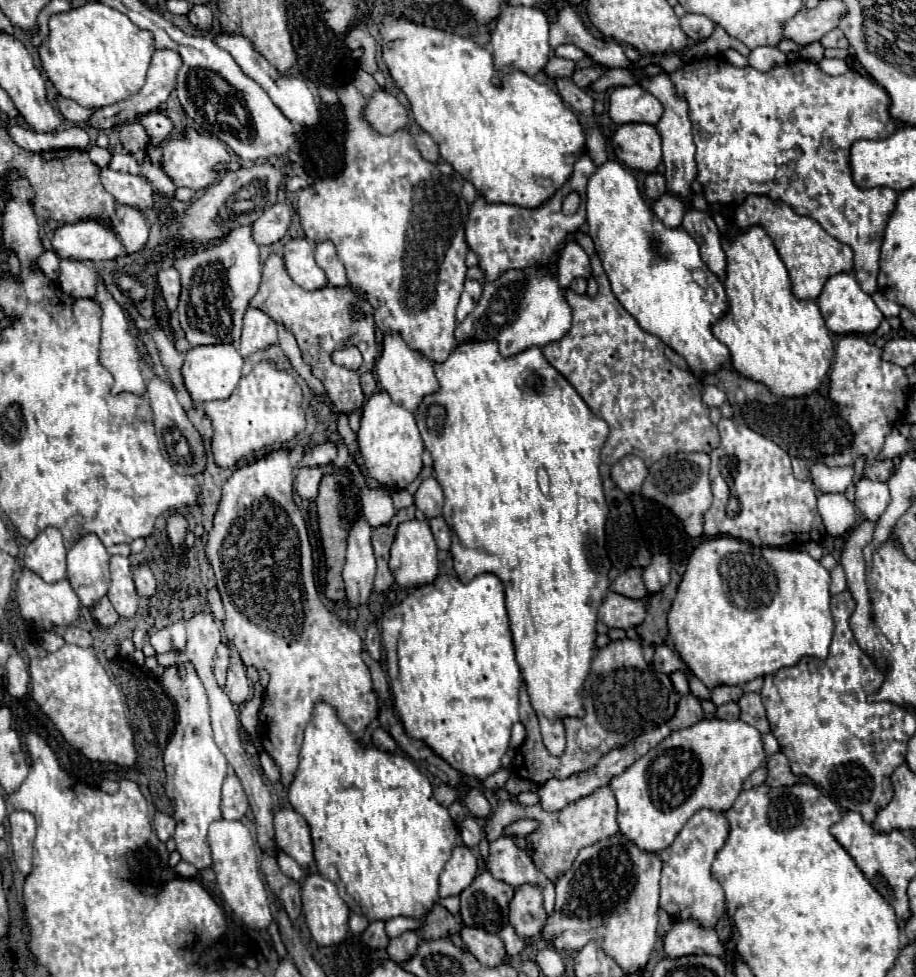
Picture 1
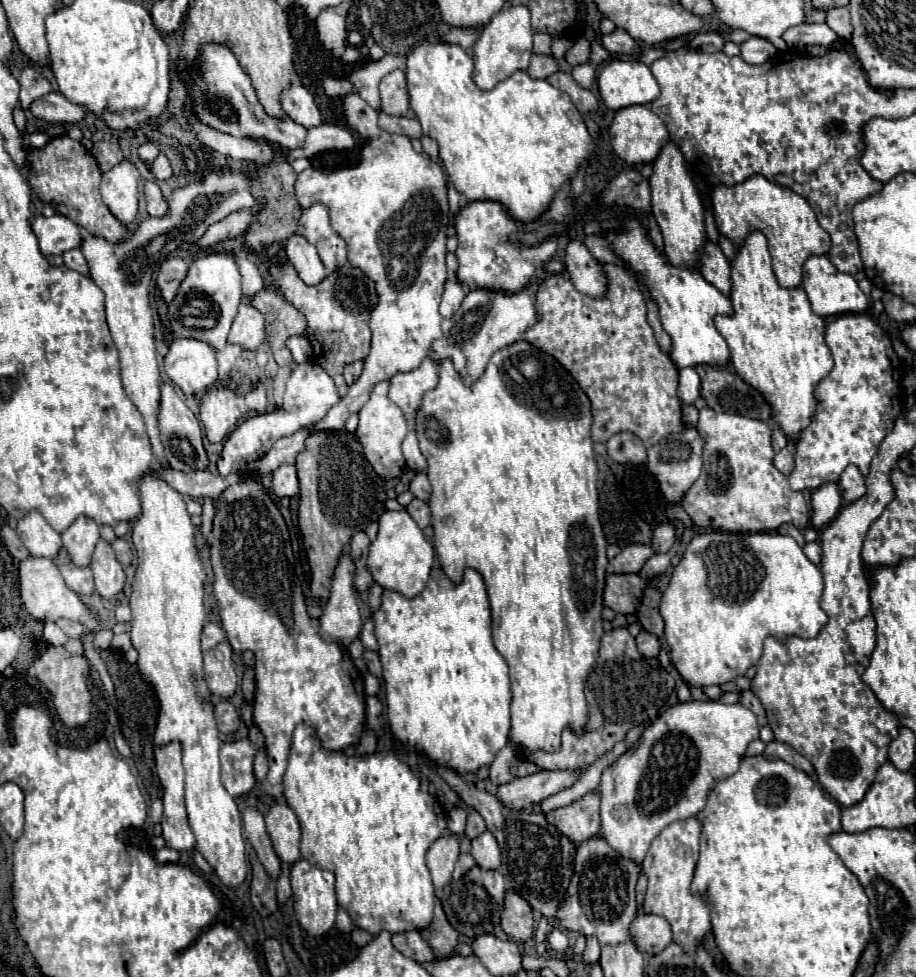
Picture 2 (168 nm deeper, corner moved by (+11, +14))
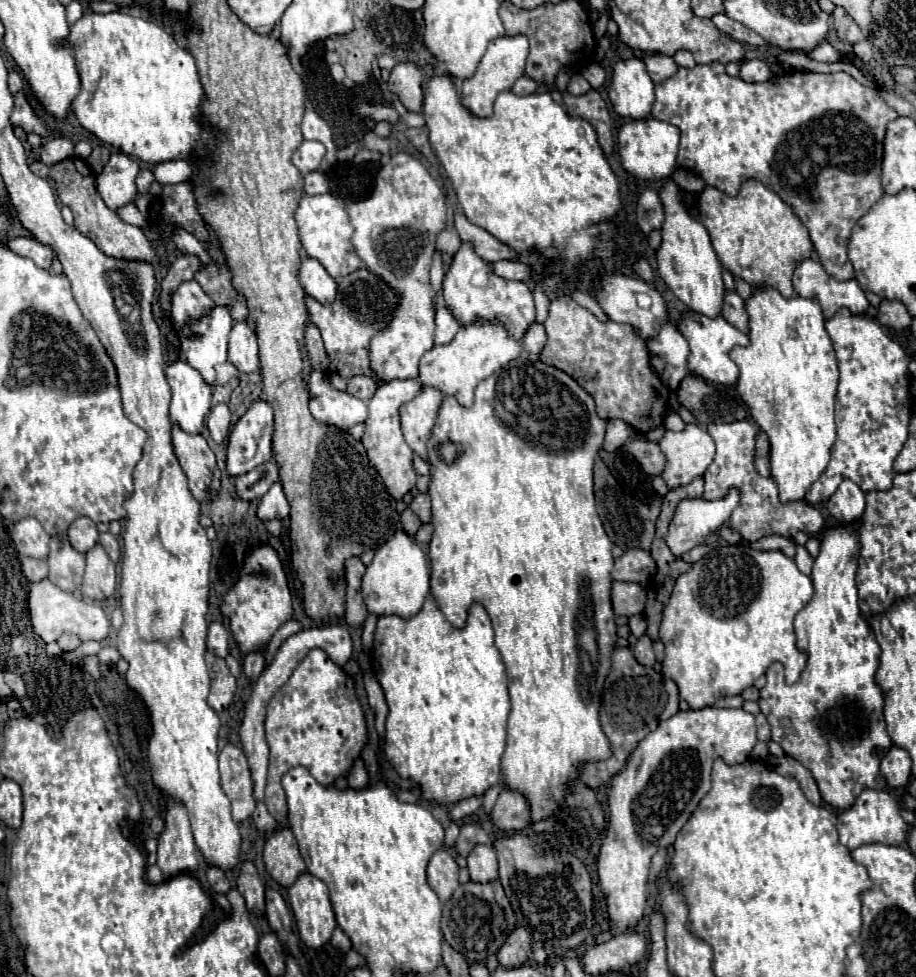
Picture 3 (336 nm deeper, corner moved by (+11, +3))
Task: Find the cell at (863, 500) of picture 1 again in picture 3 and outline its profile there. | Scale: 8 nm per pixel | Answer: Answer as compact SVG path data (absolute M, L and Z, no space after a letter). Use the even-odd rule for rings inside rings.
M842 480L838 490L828 500L828 510L840 522L854 522L860 520L866 508L864 492L852 480Z

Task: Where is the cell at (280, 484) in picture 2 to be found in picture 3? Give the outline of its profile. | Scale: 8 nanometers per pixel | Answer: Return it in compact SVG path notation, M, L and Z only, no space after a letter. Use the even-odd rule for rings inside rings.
M276 482L260 500L258 504L258 518L272 520L272 518L286 518L290 514L290 504L282 490L282 484Z

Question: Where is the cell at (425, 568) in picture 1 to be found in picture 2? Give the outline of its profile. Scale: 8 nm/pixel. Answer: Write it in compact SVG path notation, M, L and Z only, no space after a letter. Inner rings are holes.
M386 511L378 523L378 537L370 545L368 553L368 571L382 589L392 589L404 597L416 597L416 593L422 593L432 569L432 545L406 511Z

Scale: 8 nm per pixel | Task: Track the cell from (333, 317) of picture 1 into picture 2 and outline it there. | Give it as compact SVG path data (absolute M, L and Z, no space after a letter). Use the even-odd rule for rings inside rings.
M280 255L274 257L270 273L274 277L276 291L306 315L308 341L312 343L314 349L312 361L326 369L326 373L334 379L340 397L344 397L348 393L348 385L342 377L344 367L348 363L364 359L370 351L368 319L378 301L374 281L366 277L362 269L356 269L354 265L346 263L344 267L332 271L320 285L306 285L304 281L300 281L296 269L290 263L282 261Z

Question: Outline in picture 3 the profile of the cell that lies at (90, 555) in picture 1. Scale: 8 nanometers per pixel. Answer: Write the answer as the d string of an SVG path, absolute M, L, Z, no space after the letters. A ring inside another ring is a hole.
M86 516L74 520L68 528L68 540L70 540L72 548L76 548L80 554L86 554L88 550L92 550L98 544L96 524L92 520L88 520Z

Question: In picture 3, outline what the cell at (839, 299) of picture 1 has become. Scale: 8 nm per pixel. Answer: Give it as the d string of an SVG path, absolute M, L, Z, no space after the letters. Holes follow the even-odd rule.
M804 260L794 270L794 290L802 298L816 298L830 320L840 308L848 308L852 314L864 314L868 310L868 300L856 280L832 280L818 260Z

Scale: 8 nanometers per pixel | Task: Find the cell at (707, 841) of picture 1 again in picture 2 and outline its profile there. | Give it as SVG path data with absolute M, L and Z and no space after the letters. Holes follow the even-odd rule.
M696 817L676 821L668 825L650 845L650 851L642 863L642 871L648 875L648 889L644 899L644 913L660 915L672 925L672 941L684 951L696 953L698 945L710 933L710 913L706 903L690 893L692 875L698 861L700 823Z

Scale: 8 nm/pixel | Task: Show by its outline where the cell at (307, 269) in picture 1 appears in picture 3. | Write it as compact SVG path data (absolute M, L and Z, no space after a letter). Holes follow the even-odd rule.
M304 256L300 260L298 278L300 278L300 284L306 290L306 294L316 298L320 304L330 304L334 300L334 296L336 296L336 282L324 270L324 266L318 260L314 260L310 256Z

